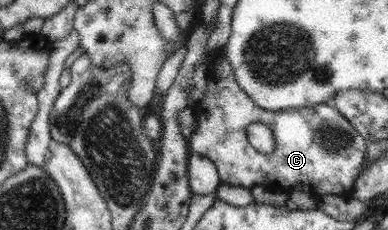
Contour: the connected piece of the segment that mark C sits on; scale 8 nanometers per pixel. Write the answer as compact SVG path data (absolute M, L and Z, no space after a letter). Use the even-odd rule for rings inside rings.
M216 52L216 60L211 61L209 70L213 70L213 72L207 75L206 95L203 98L202 107L198 111L198 115L202 115L206 121L197 121L198 125L188 139L189 151L190 153L200 153L201 156L214 162L222 184L245 188L264 185L281 192L302 191L302 193L308 193L316 201L328 195L344 196L350 193L354 182L363 169L364 161L366 161L368 142L331 103L316 104L298 109L262 109L240 88L235 76L229 72L231 67L225 54ZM250 123L264 123L266 127L270 127L277 144L274 152L268 154L258 152L248 142L246 127Z

